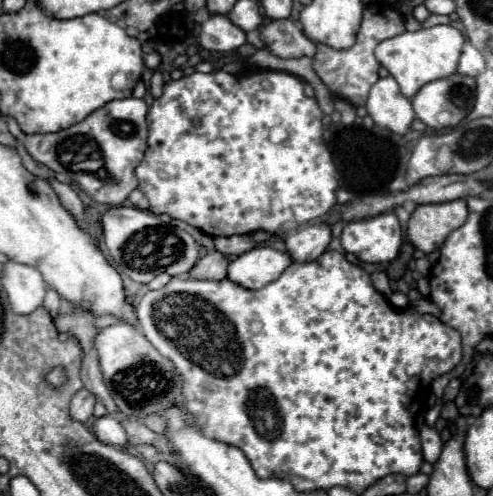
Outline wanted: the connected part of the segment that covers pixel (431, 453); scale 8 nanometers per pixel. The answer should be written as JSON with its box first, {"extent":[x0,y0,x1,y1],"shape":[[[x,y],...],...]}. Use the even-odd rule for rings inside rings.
{"extent":[421,425,443,465],"shape":[[[427,425],[421,427],[421,447],[423,447],[425,461],[435,465],[439,461],[441,451],[443,451],[443,443],[441,443],[439,433],[433,427],[427,427]]]}

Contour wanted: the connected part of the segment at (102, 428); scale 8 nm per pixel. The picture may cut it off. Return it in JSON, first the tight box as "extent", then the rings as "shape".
{"extent":[93,417,127,449],"shape":[[[113,417],[95,419],[93,433],[95,433],[95,439],[101,441],[101,443],[115,445],[115,447],[121,447],[121,449],[127,447],[127,433],[121,427],[121,423],[117,419],[113,419]]]}

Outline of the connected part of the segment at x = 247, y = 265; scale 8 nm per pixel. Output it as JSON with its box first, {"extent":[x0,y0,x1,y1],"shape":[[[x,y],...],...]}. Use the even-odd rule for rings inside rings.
{"extent":[227,245,291,289],"shape":[[[263,245],[233,259],[227,267],[227,279],[245,289],[261,289],[279,279],[289,265],[291,259],[285,251]]]}

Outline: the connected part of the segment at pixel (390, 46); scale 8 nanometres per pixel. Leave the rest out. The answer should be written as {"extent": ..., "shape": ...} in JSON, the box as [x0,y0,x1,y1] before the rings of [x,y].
{"extent":[375,25,465,99],"shape":[[[435,25],[429,29],[419,29],[415,33],[405,31],[397,37],[381,41],[375,47],[375,57],[395,77],[401,93],[407,99],[411,99],[411,97],[415,97],[417,89],[421,89],[421,85],[435,81],[435,79],[451,77],[457,71],[457,61],[459,61],[463,43],[465,43],[465,39],[459,29],[455,29],[451,25]]]}

